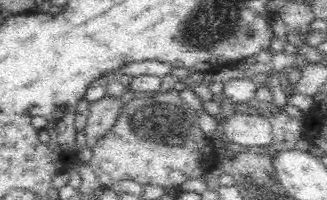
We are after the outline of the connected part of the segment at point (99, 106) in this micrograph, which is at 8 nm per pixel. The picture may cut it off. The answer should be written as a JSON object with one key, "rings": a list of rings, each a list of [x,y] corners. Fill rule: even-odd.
{"rings":[[[108,95],[97,102],[90,103],[89,115],[82,131],[89,147],[93,148],[100,139],[104,139],[106,135],[112,133],[123,106],[123,102],[119,98]]]}

